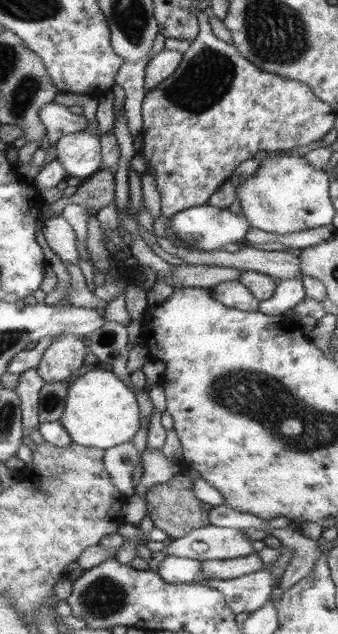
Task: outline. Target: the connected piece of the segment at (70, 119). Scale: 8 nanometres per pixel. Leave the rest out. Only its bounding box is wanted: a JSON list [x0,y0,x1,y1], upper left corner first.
[37,101,87,147]

